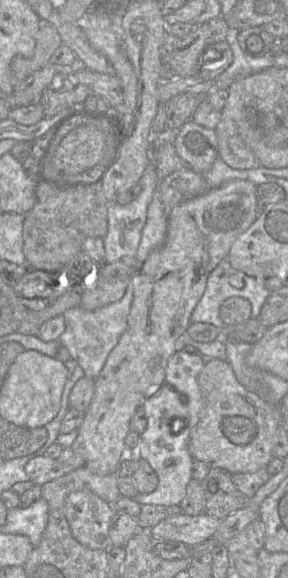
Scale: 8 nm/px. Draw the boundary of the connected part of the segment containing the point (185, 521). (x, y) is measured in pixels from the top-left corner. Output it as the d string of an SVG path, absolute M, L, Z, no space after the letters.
M184 513L169 516L149 530L151 537L178 541L195 546L212 538L221 520L205 513L191 516Z

